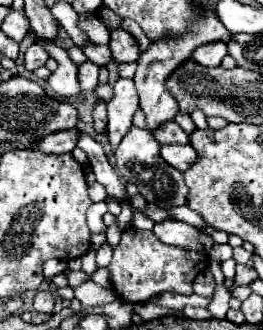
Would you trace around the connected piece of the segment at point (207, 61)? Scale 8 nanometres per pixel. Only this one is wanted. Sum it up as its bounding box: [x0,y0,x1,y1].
[193,41,227,67]

